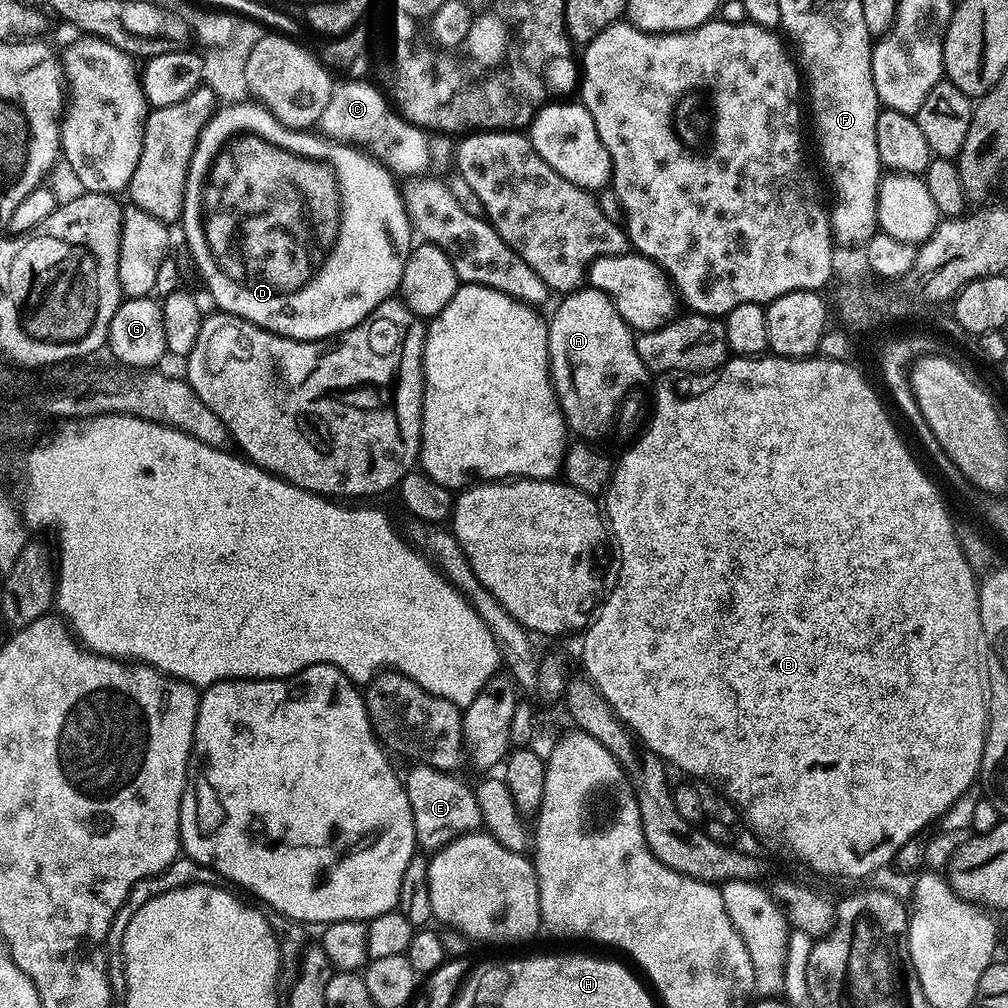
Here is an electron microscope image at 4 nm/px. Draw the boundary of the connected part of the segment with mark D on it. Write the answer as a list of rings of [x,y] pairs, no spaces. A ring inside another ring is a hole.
[[[247,102],[248,104],[228,104],[225,106],[217,107],[213,112],[212,117],[208,120],[208,125],[202,130],[202,134],[198,138],[196,143],[196,149],[192,155],[192,161],[188,167],[188,177],[186,178],[186,190],[184,191],[184,215],[182,217],[182,225],[184,224],[184,240],[192,262],[195,265],[195,271],[198,273],[199,279],[204,280],[203,283],[210,290],[210,294],[214,294],[214,302],[217,309],[220,312],[229,312],[235,316],[241,316],[243,320],[249,320],[251,324],[257,324],[258,327],[264,328],[267,332],[273,332],[279,336],[285,336],[291,340],[326,340],[329,338],[335,338],[340,335],[341,332],[350,330],[354,326],[358,326],[358,322],[362,322],[370,315],[383,300],[391,300],[397,295],[400,287],[400,279],[402,278],[402,270],[406,266],[408,261],[408,255],[412,253],[414,247],[414,233],[412,230],[412,224],[408,221],[408,215],[404,209],[404,198],[401,189],[398,187],[398,180],[392,172],[388,170],[384,165],[377,160],[374,155],[369,154],[367,151],[361,150],[359,147],[353,146],[348,143],[336,143],[332,139],[327,139],[323,135],[315,134],[308,130],[293,130],[288,128],[284,124],[279,124],[268,111],[261,105],[255,102]],[[328,160],[352,160],[352,193],[348,196],[348,212],[344,212],[344,204],[340,201],[340,184],[336,181],[336,172],[332,169],[332,164]]]

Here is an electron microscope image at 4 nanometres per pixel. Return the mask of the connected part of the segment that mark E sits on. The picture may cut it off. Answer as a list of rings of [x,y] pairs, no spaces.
[[[416,764],[403,777],[404,789],[410,798],[410,810],[414,814],[416,842],[421,849],[439,850],[451,840],[477,831],[481,827],[480,811],[475,791],[448,770],[432,768],[428,764]]]

